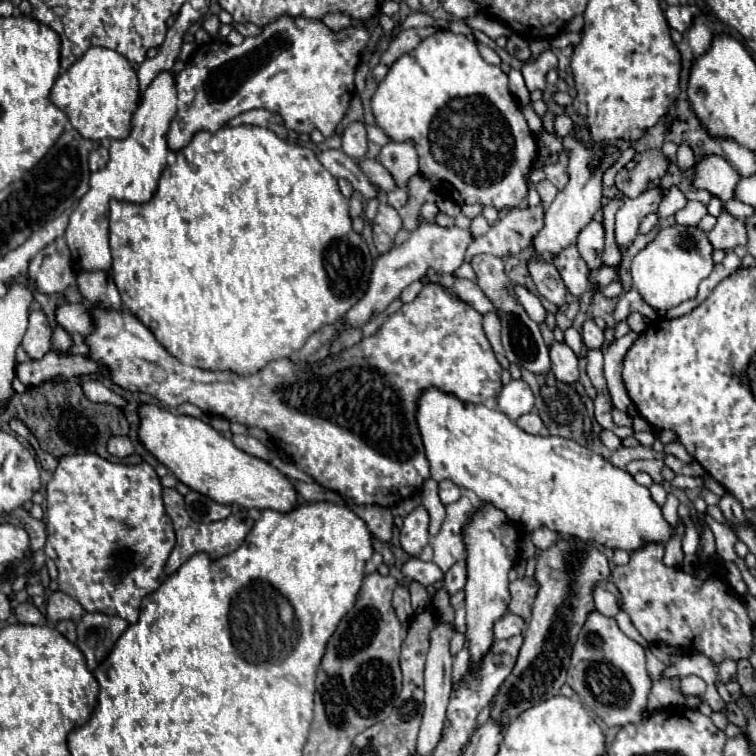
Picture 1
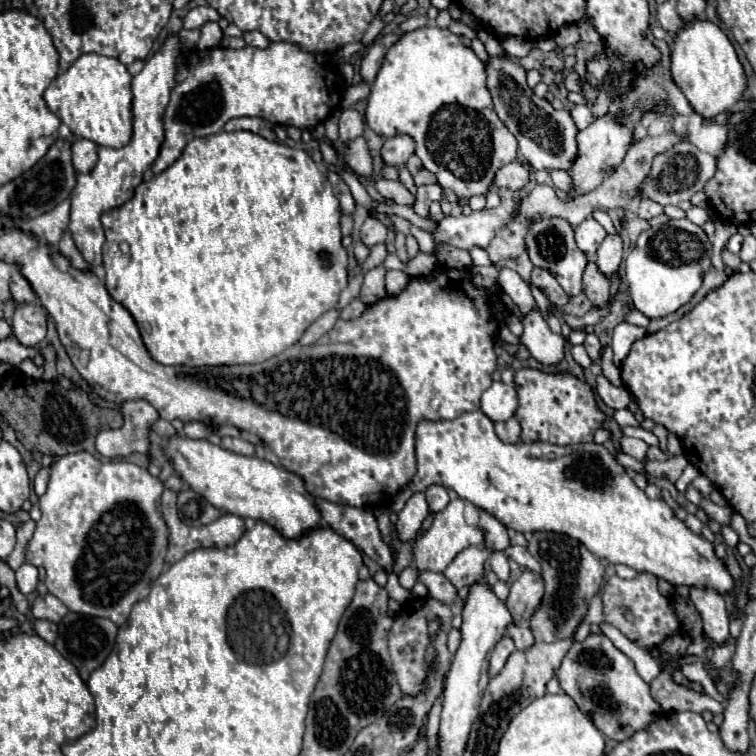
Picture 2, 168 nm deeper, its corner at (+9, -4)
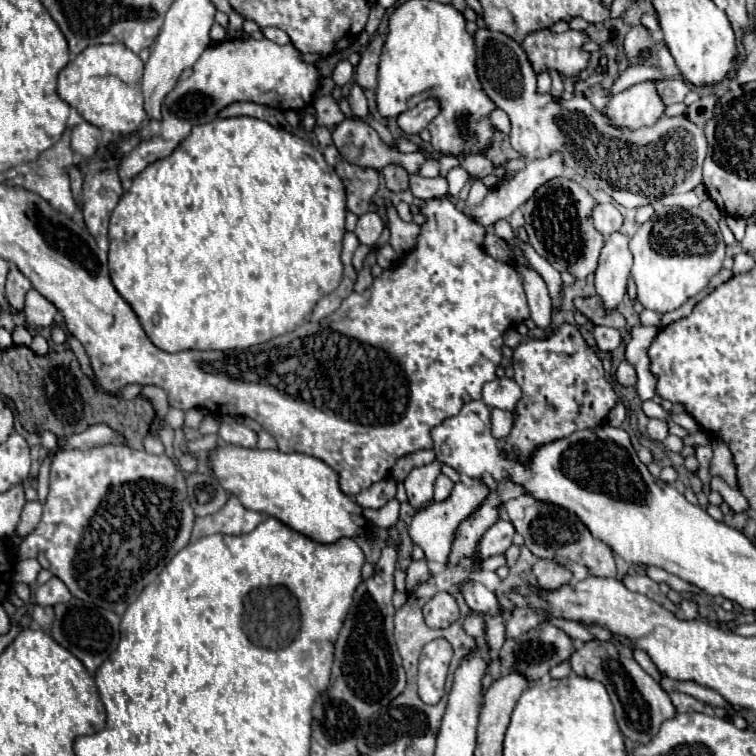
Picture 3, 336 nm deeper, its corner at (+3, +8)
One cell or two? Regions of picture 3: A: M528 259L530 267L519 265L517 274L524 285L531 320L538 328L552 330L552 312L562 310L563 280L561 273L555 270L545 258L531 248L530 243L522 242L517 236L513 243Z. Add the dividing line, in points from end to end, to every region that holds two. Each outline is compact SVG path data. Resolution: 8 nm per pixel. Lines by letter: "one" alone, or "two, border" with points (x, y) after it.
A: two, border (530, 268), (543, 280), (553, 308)

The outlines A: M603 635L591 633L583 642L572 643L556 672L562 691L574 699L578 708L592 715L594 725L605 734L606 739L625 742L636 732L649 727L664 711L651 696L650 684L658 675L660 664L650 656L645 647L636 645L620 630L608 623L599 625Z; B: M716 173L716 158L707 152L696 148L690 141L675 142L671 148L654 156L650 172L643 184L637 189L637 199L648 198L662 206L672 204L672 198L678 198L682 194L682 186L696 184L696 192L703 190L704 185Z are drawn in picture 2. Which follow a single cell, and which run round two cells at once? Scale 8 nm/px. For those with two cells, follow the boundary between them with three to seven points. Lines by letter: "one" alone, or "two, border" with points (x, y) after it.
A: two, border (603, 635), (632, 662), (637, 674), (648, 685)
B: one

